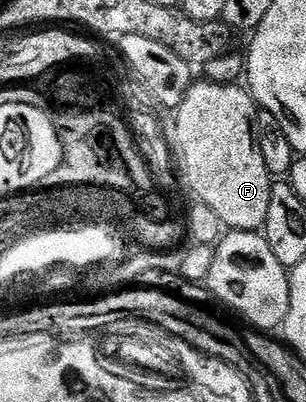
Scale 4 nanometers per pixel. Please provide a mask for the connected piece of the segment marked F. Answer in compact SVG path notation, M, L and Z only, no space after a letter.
M207 80L193 81L191 88L186 92L186 96L182 100L182 104L174 112L177 118L178 126L178 150L182 151L182 156L179 158L178 168L184 172L184 178L182 174L182 182L185 182L190 189L196 193L194 196L196 202L201 202L204 205L209 205L221 218L223 225L228 230L255 230L259 231L263 227L266 220L266 214L270 212L270 198L272 187L274 185L274 176L266 168L266 160L262 156L260 151L260 144L258 141L258 130L252 127L252 121L255 120L256 114L258 115L258 107L255 102L252 101L252 95L243 85L233 84L230 86L223 86L217 82L209 82Z

